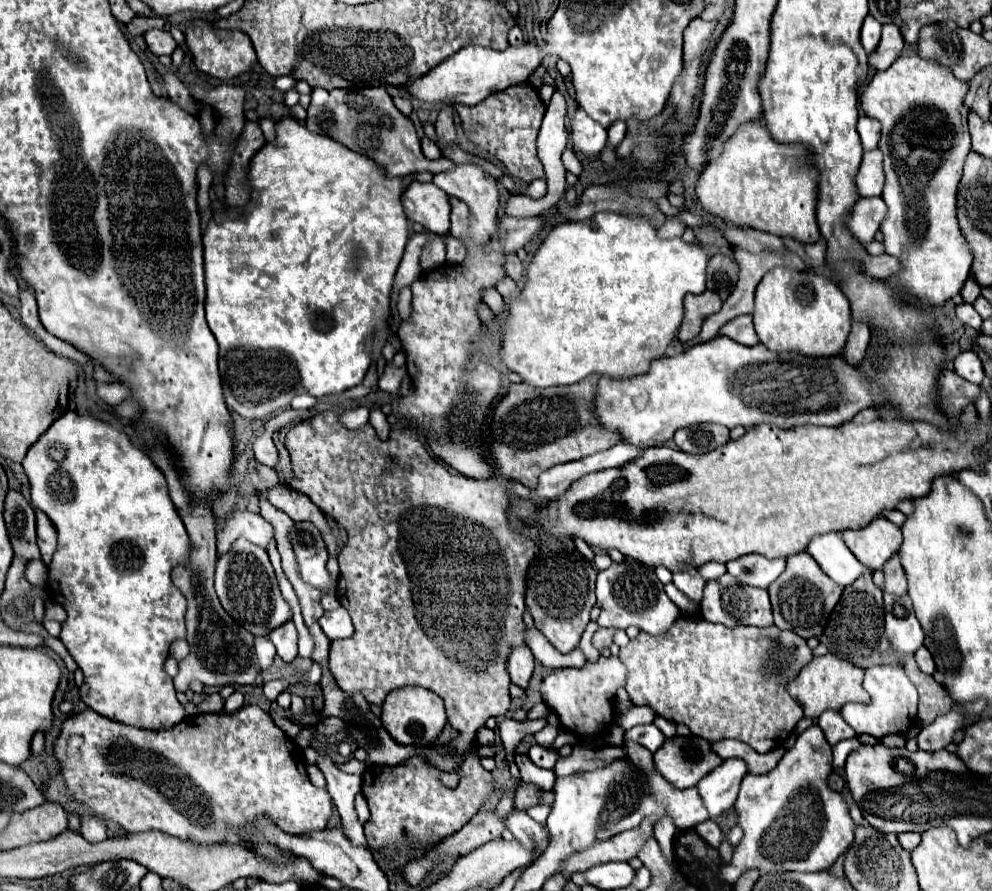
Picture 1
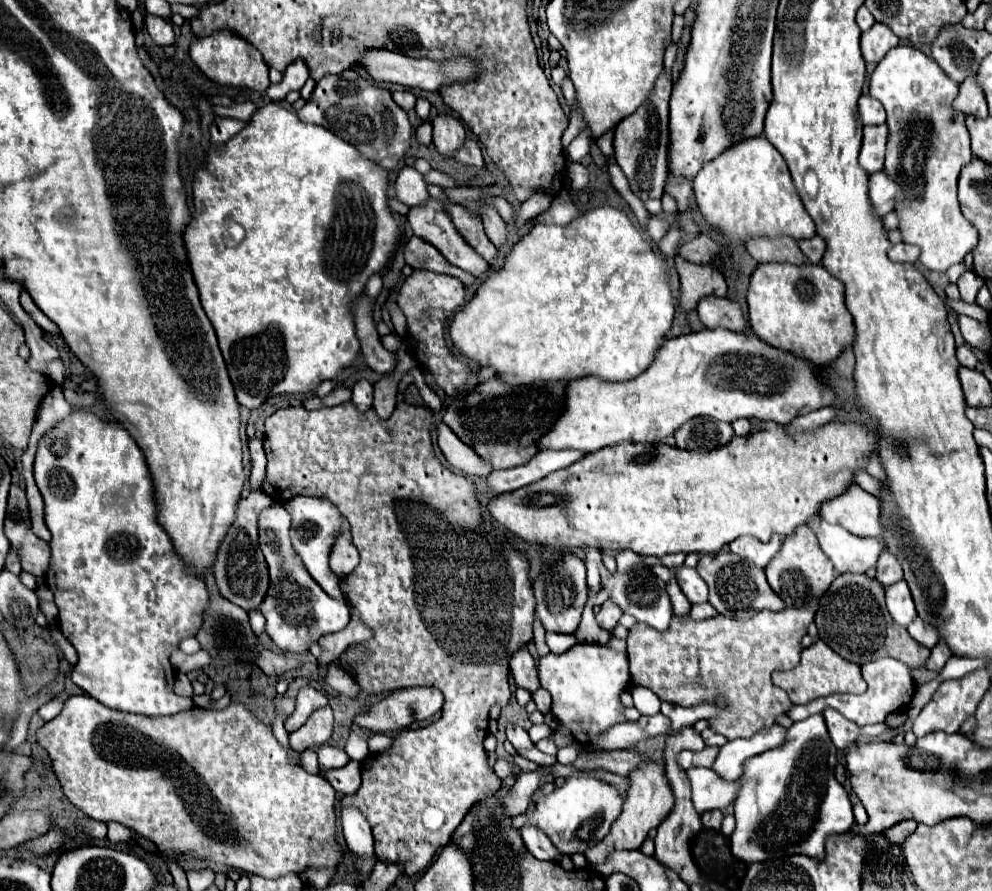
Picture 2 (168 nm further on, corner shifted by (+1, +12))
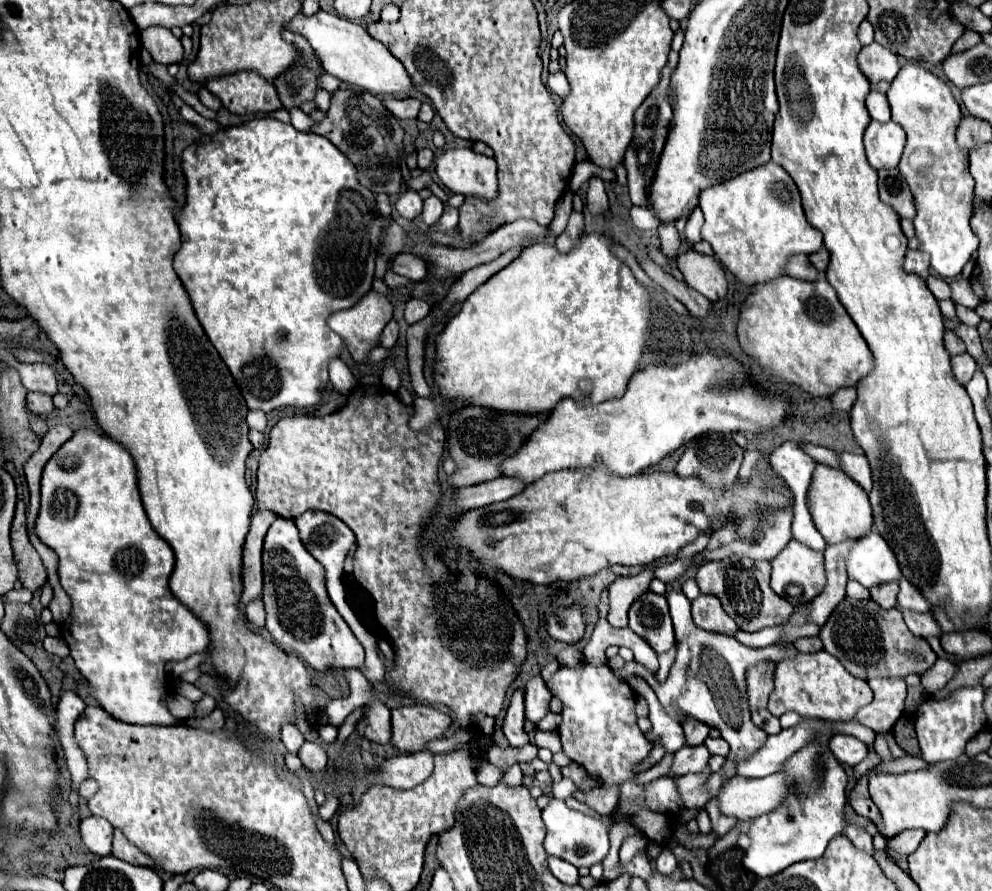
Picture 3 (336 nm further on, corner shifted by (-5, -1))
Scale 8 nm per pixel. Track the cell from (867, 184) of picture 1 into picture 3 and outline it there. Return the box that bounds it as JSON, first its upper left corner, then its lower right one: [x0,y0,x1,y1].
[865,120,905,170]

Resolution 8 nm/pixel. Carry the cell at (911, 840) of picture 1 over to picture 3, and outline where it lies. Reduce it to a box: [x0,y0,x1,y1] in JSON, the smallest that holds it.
[873,830,925,858]

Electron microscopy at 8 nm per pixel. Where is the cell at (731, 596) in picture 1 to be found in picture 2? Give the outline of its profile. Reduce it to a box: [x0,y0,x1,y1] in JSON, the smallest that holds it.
[697,551,785,619]

